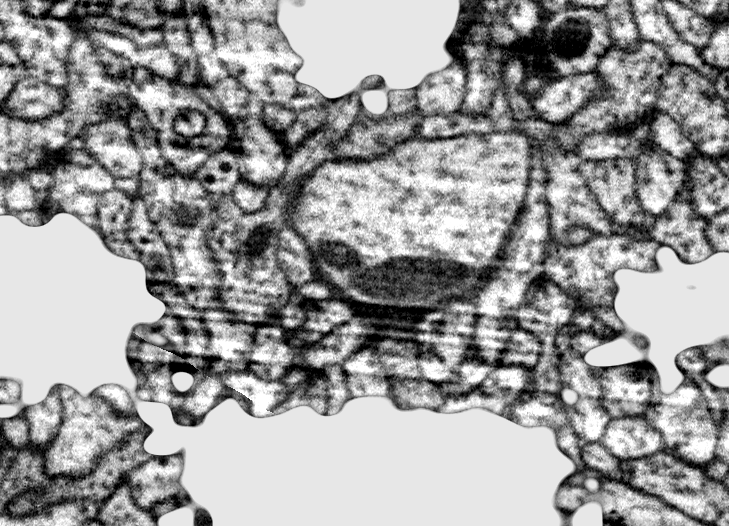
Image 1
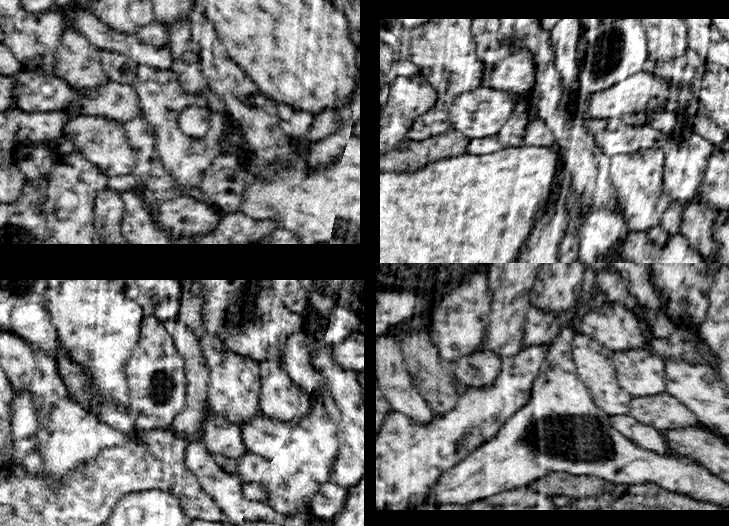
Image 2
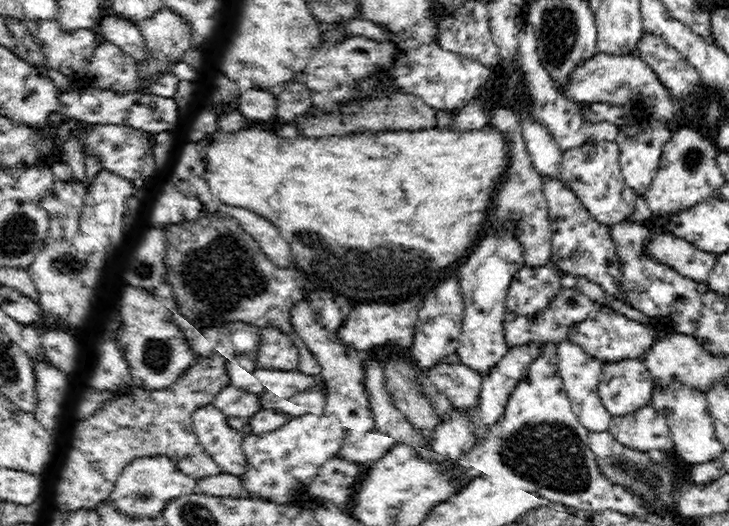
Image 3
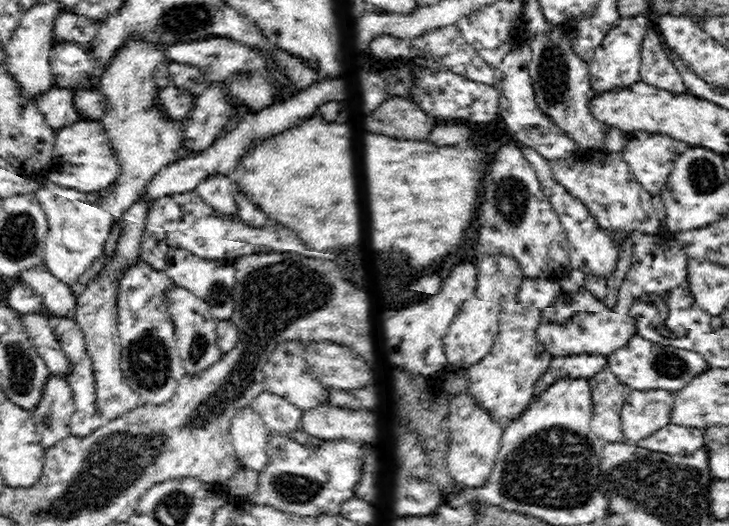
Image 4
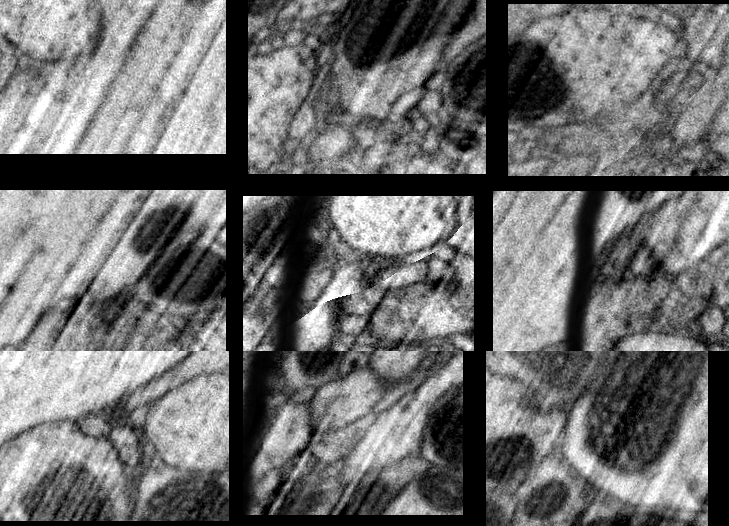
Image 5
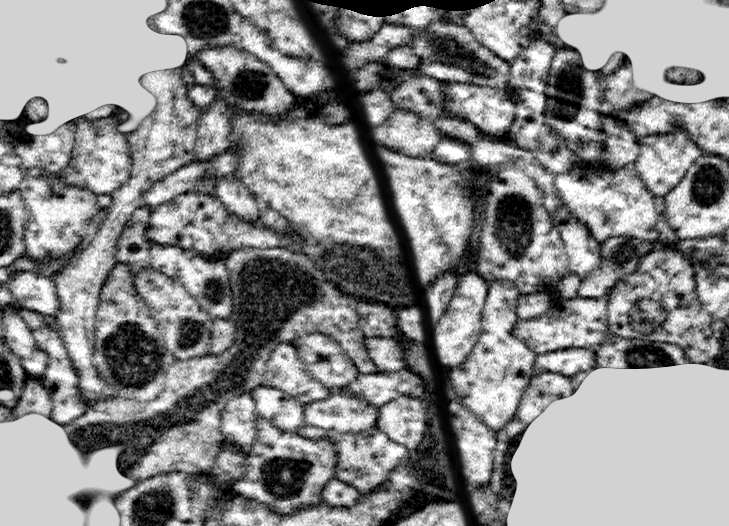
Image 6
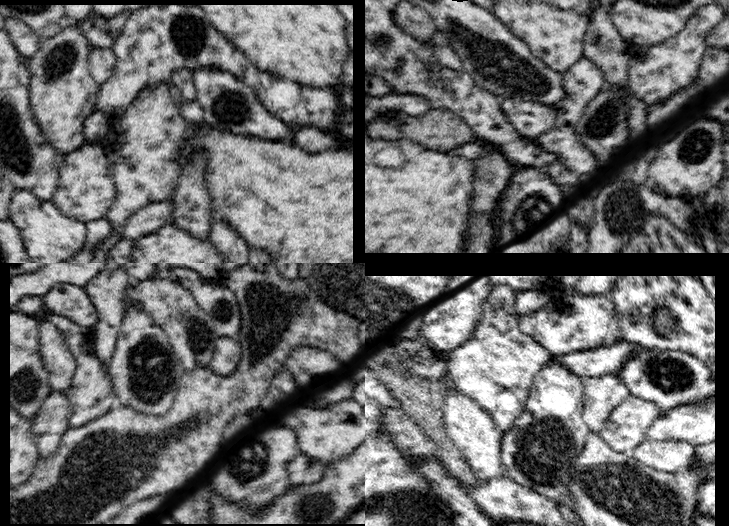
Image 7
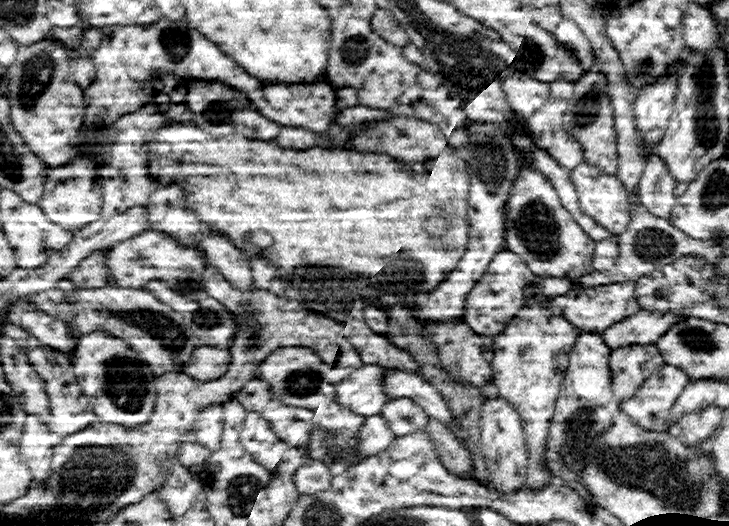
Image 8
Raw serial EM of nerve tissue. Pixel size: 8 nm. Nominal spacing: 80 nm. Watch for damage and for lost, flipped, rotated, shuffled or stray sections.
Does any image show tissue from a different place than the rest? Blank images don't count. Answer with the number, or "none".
5

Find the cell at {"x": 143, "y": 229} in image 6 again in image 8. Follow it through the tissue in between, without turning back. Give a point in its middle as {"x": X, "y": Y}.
{"x": 93, "y": 273}

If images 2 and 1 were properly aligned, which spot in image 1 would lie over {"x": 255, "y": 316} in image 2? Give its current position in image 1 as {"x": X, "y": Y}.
{"x": 260, "y": 288}

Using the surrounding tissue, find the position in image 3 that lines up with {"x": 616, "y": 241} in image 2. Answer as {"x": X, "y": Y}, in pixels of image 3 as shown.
{"x": 584, "y": 232}

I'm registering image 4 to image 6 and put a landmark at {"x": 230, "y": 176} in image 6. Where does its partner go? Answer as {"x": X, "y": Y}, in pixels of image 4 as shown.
{"x": 220, "y": 179}

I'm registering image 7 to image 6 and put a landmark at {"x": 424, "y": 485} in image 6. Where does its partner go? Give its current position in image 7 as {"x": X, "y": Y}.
{"x": 376, "y": 472}

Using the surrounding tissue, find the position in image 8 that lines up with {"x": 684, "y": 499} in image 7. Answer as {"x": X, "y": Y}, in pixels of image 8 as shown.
{"x": 712, "y": 473}

